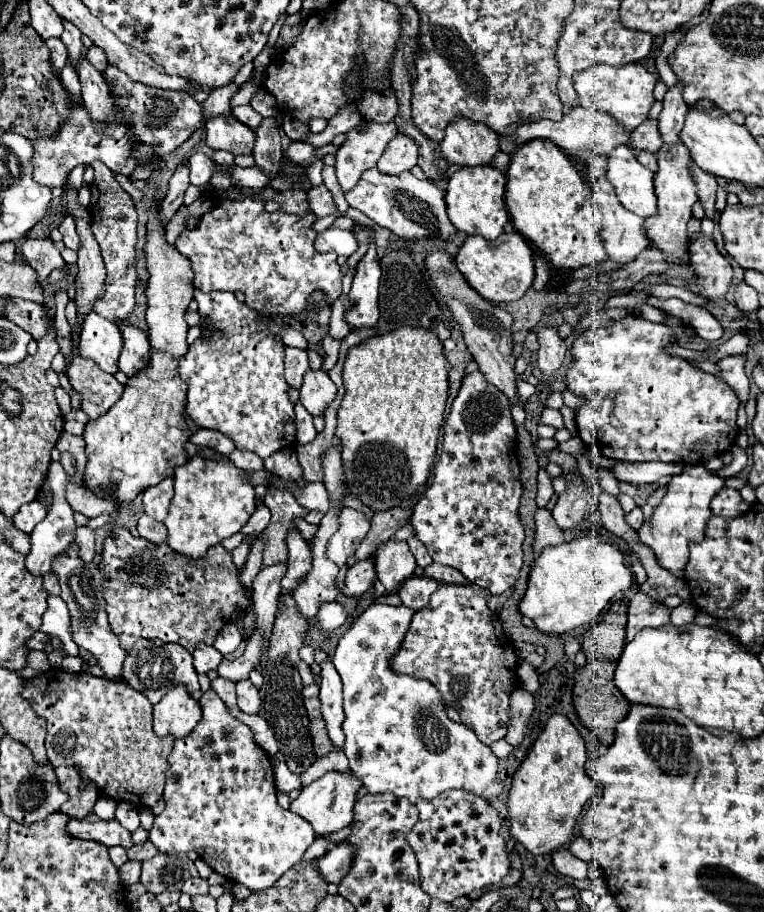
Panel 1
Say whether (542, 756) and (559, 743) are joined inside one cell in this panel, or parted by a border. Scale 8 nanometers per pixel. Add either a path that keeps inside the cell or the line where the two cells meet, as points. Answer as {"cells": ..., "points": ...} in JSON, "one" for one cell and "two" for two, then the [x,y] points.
{"cells":"one","points":[[550,747]]}

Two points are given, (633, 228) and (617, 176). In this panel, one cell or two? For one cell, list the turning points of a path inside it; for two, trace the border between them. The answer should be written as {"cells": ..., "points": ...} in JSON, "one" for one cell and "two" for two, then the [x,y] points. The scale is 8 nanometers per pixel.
{"cells":"two","points":[[605,176],[606,180],[612,185],[612,188],[614,188],[620,204],[644,220]]}

